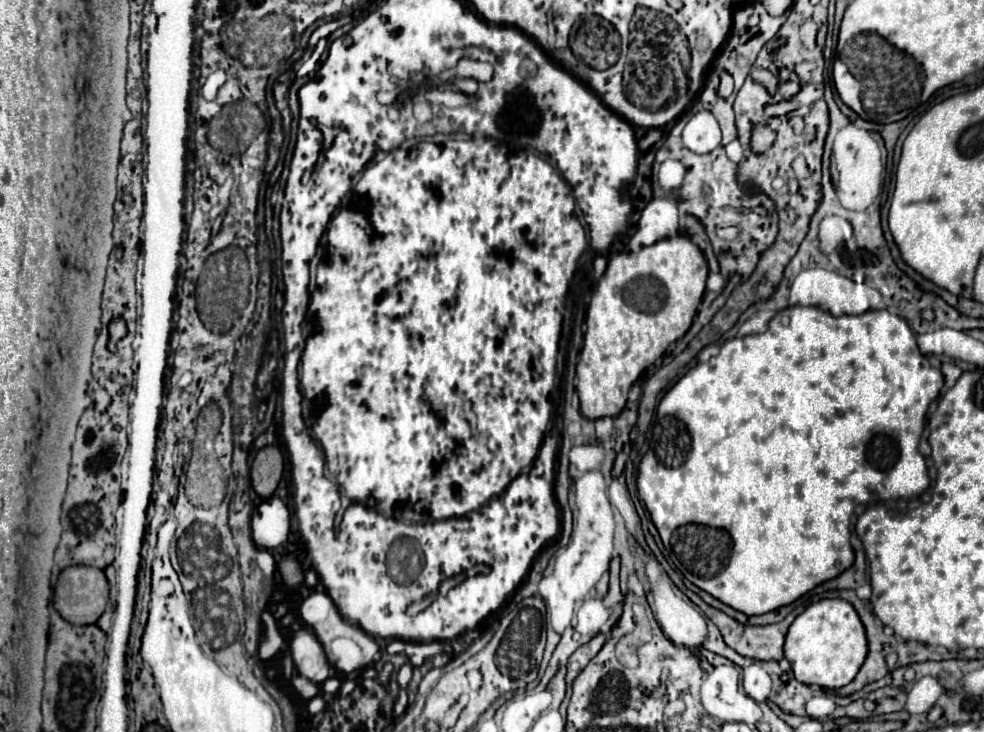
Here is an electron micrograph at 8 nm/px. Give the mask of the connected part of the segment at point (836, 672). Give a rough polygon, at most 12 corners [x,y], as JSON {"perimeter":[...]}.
{"perimeter":[[843,598],[805,608],[783,646],[795,678],[847,686],[867,656]]}

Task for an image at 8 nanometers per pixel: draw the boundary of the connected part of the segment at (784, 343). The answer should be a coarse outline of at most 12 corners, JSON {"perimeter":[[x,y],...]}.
{"perimeter":[[887,310],[702,349],[637,488],[747,616],[929,486],[943,374]]}

